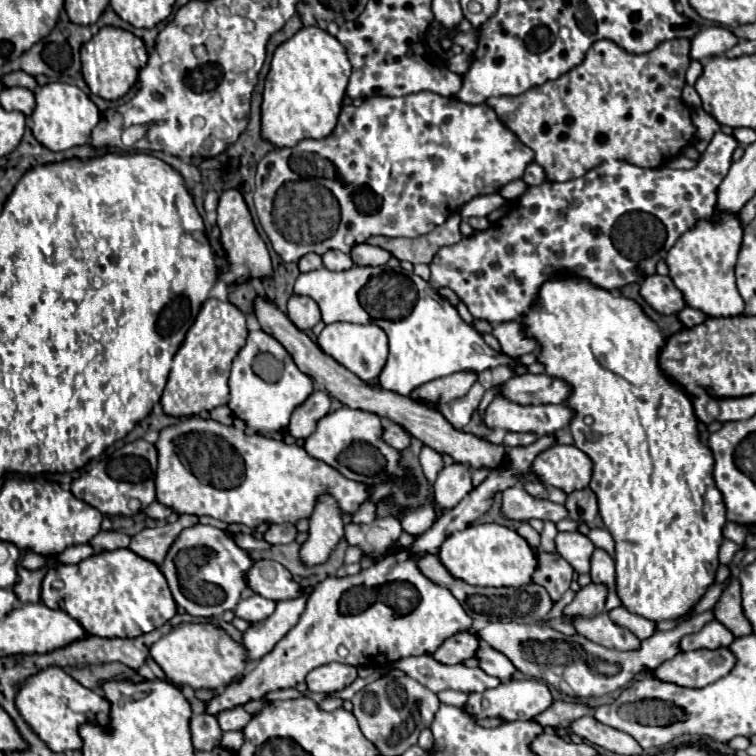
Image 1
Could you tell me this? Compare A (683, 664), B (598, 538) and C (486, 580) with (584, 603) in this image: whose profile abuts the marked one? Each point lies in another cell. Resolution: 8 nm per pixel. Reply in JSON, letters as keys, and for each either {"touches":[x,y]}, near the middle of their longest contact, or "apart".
{"A":"apart","B":"apart","C":"apart"}

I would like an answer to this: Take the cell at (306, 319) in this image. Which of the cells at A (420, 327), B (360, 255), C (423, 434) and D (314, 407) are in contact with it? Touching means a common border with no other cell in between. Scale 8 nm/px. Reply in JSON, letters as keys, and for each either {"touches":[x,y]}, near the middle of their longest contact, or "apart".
{"A":{"touches":[312,300]},"B":"apart","C":{"touches":[292,323]},"D":"apart"}

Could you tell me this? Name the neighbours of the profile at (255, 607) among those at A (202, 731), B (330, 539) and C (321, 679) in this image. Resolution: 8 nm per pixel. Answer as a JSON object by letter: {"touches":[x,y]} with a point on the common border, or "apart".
{"A":"apart","B":"apart","C":"apart"}

